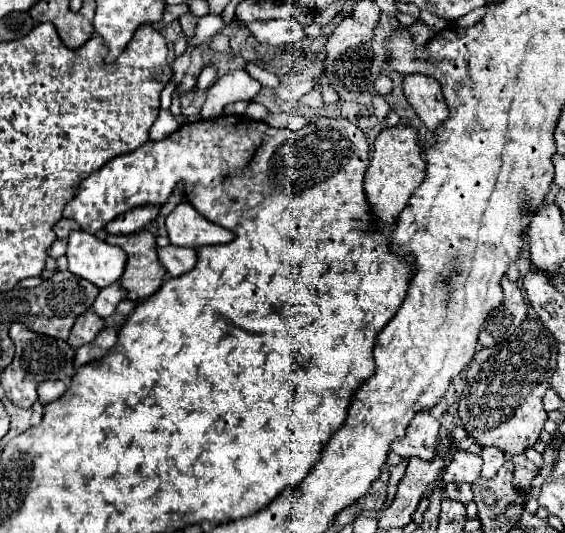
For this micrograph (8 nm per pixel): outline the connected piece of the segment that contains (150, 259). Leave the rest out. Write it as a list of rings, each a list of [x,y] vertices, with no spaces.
[[[139,231],[135,235],[109,235],[109,245],[117,245],[127,253],[127,265],[119,279],[119,285],[127,291],[129,301],[139,301],[153,295],[167,271],[157,259],[155,237],[149,231]]]

